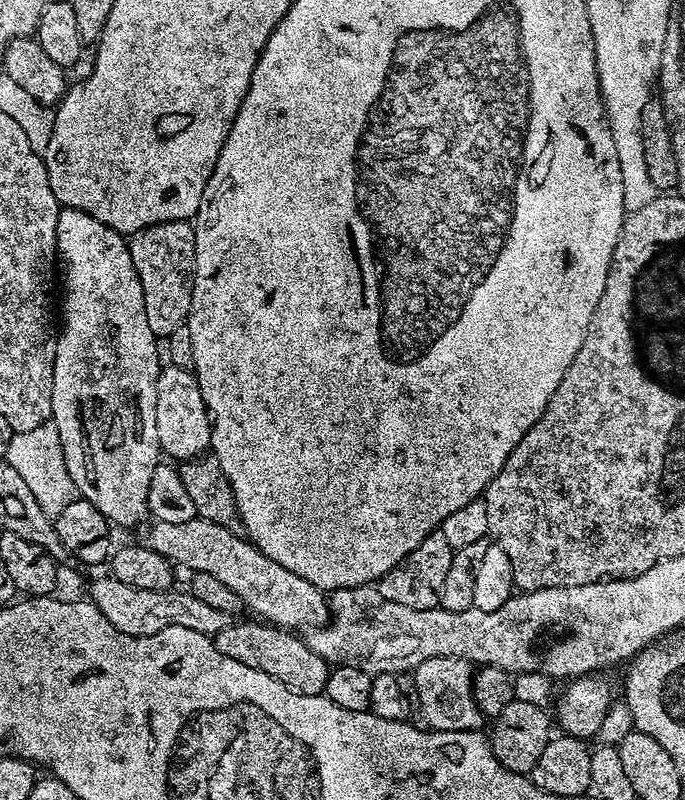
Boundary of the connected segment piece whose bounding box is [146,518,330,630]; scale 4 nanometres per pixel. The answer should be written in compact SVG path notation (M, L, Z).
M199 518L190 522L156 520L147 528L146 543L150 550L158 550L158 554L173 563L190 566L193 572L214 574L218 582L230 586L230 590L242 598L245 609L253 617L289 630L323 628L328 623L330 604L325 593L306 582L306 578L298 578L298 574L286 570L286 566L278 566L278 562L266 558L266 554L257 550L256 545L239 531L236 533L218 522Z

